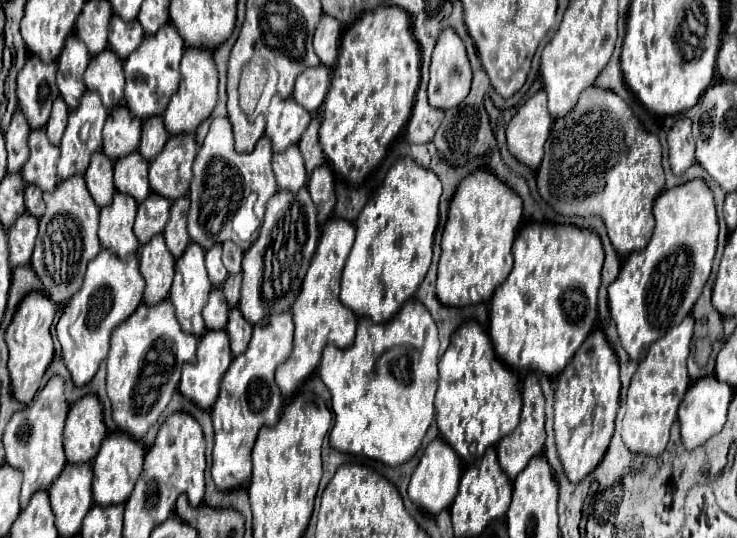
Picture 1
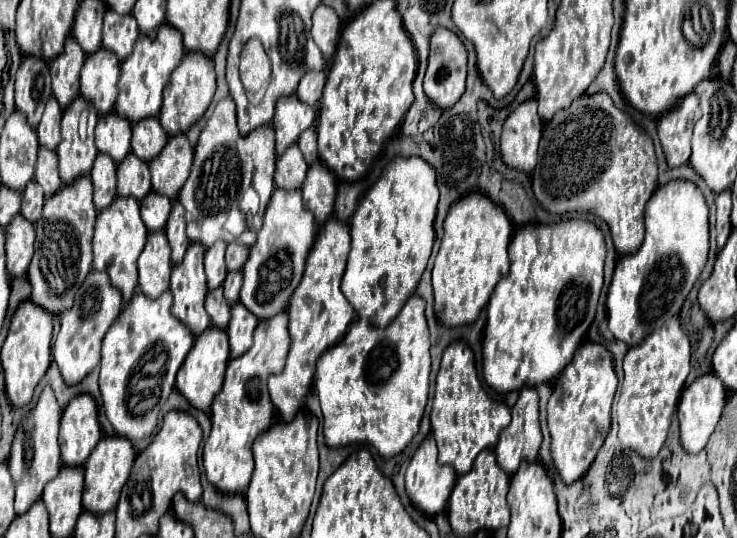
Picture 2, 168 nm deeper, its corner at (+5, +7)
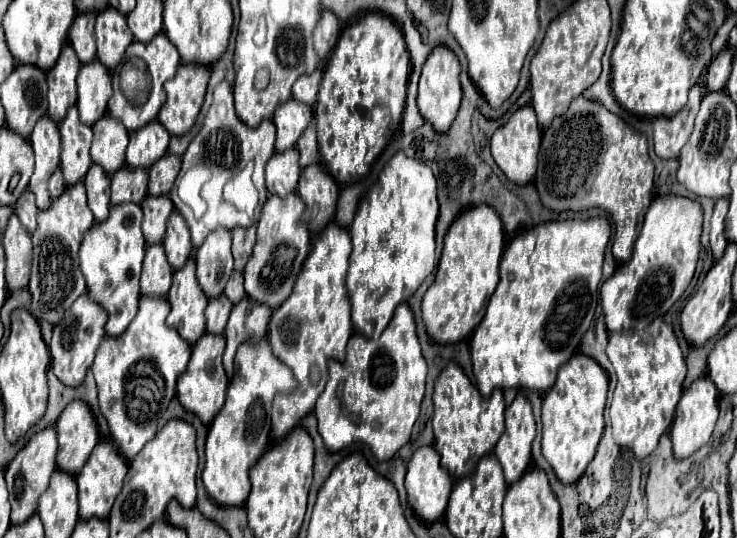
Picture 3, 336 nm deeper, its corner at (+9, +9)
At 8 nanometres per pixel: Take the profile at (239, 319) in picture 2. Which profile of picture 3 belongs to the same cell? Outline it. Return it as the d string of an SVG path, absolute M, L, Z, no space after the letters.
M242 299L234 305L224 337L226 337L226 353L224 353L224 369L228 375L234 371L234 355L242 341L246 339L262 339L268 331L270 321L270 307L262 307L252 299Z

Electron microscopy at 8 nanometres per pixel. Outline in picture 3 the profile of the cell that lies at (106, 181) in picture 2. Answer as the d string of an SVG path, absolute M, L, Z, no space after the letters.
M94 163L88 169L84 183L88 191L88 207L92 209L96 221L106 219L110 209L110 175Z

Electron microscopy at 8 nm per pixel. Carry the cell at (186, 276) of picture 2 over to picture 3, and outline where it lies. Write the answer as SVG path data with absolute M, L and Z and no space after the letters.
M190 257L186 265L174 271L174 281L168 293L168 301L172 305L168 323L188 341L196 343L204 335L204 309L208 305L208 297L198 287L196 281L196 261Z

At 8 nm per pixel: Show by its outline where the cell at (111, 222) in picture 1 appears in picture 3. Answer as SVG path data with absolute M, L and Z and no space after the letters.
M120 203L110 207L106 221L94 223L82 241L82 273L86 275L86 287L94 301L98 301L110 315L106 323L106 335L122 335L130 321L136 317L140 299L140 269L146 253L146 241L142 235L142 209L136 203Z

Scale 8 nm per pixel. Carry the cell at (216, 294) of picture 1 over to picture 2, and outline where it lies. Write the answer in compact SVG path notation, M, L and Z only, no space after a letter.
M222 287L214 289L214 291L208 291L208 297L206 297L206 311L212 319L212 325L218 327L218 329L226 329L228 321L230 321L230 303L226 301L224 293L222 293Z

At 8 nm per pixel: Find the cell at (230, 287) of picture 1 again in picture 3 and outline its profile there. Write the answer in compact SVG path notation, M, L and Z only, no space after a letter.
M234 271L234 273L230 275L228 285L226 285L226 289L224 289L224 295L226 295L232 303L238 303L238 301L242 301L242 299L246 297L246 293L244 293L244 279L242 279L242 273Z

